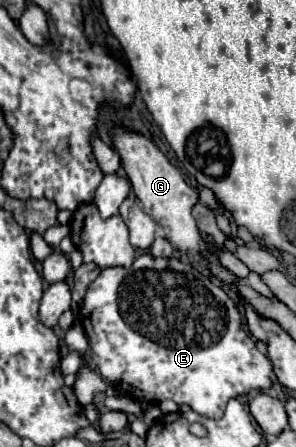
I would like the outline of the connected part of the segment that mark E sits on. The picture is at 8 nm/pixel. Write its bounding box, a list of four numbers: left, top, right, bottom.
[80,253,274,419]

